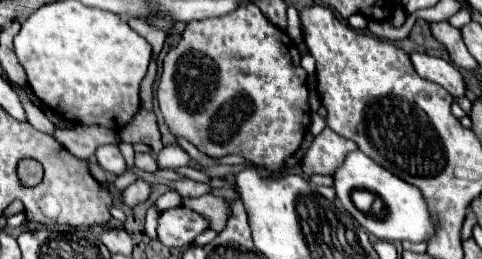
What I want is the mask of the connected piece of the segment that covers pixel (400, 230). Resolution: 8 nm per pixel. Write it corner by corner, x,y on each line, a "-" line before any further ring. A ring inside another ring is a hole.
356,150
352,154
346,156
344,164
336,170
334,174
334,190
336,190
336,196
340,198
342,206
372,234
376,236
378,240
386,240
386,242
430,242
434,232
436,232
436,226
434,226
434,220
432,220
432,214
428,210
428,204
422,196
422,192
400,180
396,174
388,172
386,168
382,168
380,164
376,164
372,158
368,158
364,152
-
354,190
368,190
368,192
374,192
382,198
384,202
384,216
376,218
376,216
366,216
364,212
356,210
356,206
352,204
352,192

